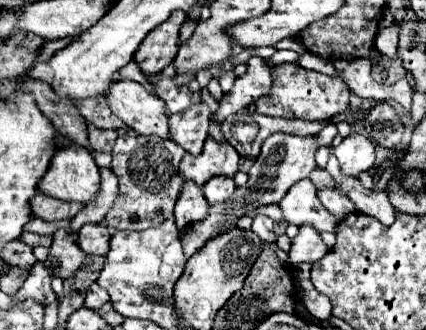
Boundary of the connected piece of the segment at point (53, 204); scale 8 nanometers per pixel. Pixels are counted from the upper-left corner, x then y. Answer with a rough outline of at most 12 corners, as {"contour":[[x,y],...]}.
{"contour":[[43,193],[33,197],[33,215],[45,221],[73,219],[83,205],[67,205]]}

